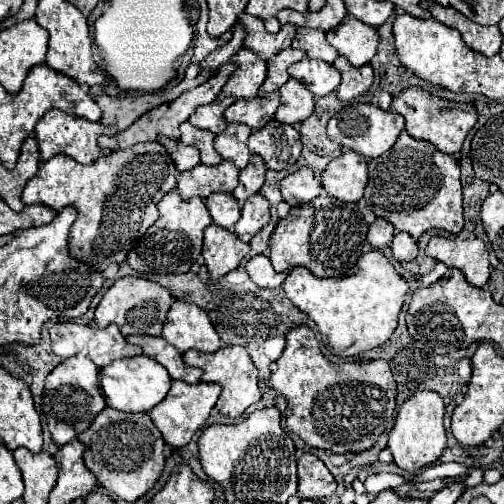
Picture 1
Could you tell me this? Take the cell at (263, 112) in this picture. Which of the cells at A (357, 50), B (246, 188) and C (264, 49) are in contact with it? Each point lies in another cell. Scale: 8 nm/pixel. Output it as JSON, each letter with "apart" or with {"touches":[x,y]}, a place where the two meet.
{"A":"apart","B":"apart","C":"apart"}

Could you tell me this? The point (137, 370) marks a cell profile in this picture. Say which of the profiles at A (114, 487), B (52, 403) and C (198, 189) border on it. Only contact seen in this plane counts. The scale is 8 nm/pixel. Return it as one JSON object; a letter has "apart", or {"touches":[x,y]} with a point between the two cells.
{"A":{"touches":[126,411]},"B":{"touches":[100,388]},"C":"apart"}

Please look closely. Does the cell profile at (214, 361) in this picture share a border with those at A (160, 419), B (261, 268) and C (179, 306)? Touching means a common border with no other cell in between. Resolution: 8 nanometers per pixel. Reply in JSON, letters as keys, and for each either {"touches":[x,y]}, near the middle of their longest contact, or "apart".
{"A":{"touches":[218,385]},"B":"apart","C":{"touches":[201,351]}}

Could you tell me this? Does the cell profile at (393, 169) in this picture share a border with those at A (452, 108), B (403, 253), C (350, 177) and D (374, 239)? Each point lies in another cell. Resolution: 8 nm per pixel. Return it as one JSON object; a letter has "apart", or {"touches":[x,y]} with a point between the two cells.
{"A":{"touches":[429,142]},"B":{"touches":[408,233]},"C":{"touches":[368,177]},"D":{"touches":[388,221]}}

